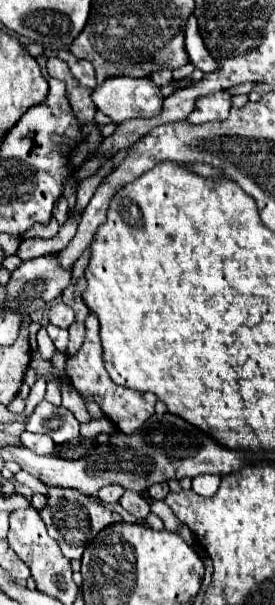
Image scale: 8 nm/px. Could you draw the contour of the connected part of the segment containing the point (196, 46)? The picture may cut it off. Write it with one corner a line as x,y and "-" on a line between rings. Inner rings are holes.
190,17
188,19
188,27
186,27
186,51
190,55
190,63
198,69
202,69
204,73
212,73
218,69
216,65
216,59
210,57
202,37
200,37
200,31
198,31
198,21
196,17

